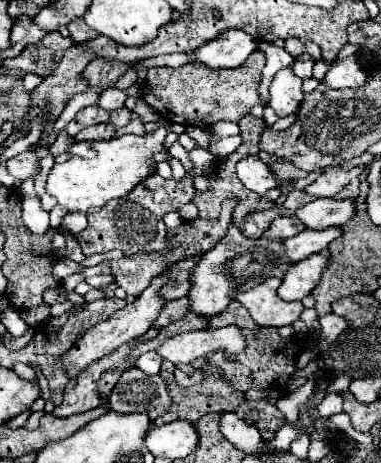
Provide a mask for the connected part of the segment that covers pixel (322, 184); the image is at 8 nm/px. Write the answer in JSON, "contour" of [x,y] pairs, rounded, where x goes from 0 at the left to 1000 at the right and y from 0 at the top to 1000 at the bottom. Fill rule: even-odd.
{"contour":[[[874,359],[874,363],[864,363],[848,380],[837,380],[822,397],[811,397],[811,402],[801,406],[801,415],[816,419],[816,423],[827,423],[827,428],[843,428],[843,423],[874,428],[879,419],[890,419],[890,415],[916,397],[921,384],[942,380],[948,371],[953,371],[953,359],[927,363],[927,367],[916,367],[916,371],[911,371],[911,367],[895,367],[895,363],[885,363],[885,359]]]}

